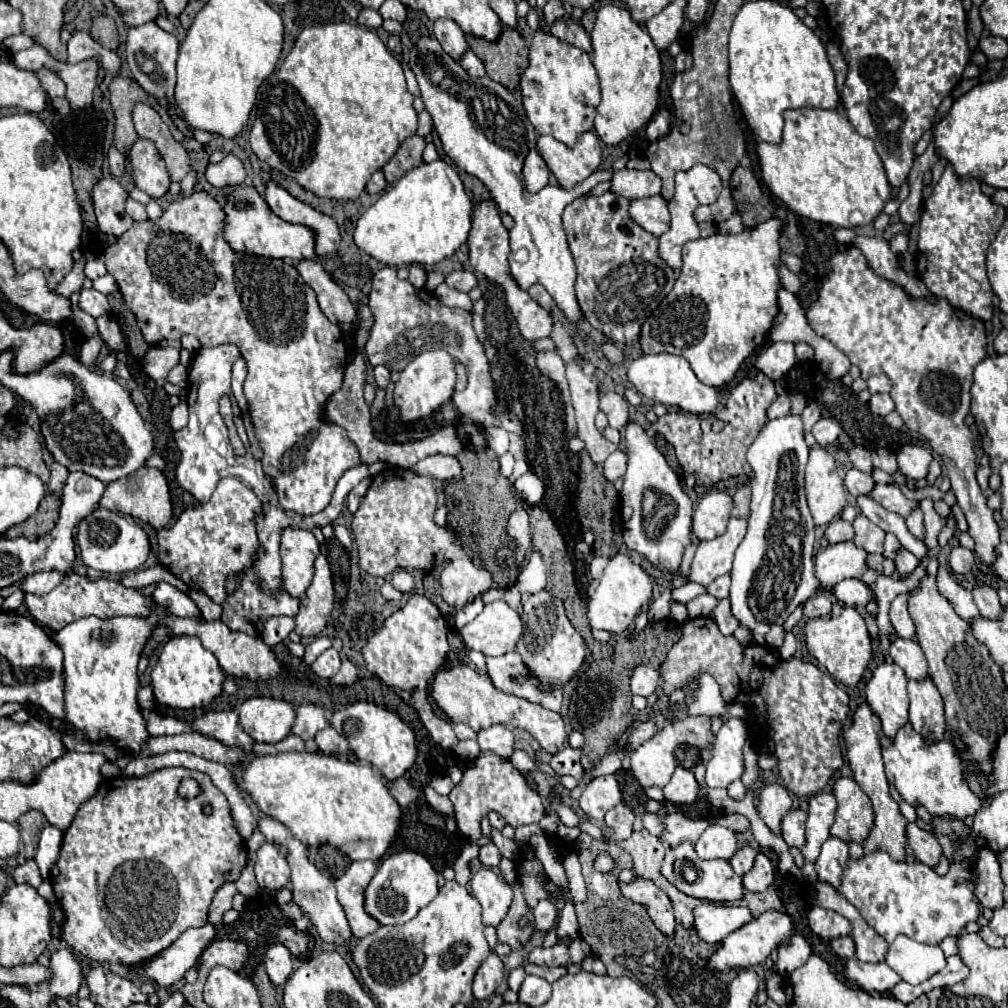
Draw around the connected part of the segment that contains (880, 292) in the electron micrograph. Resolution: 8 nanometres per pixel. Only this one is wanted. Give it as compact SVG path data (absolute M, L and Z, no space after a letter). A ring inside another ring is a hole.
M856 244L834 252L828 266L830 272L818 300L806 312L808 324L842 350L860 368L864 380L872 374L886 374L892 380L890 396L896 402L896 412L942 456L952 492L970 526L974 554L982 564L992 566L998 556L994 550L1000 544L998 524L976 482L976 454L964 424L970 408L972 372L986 358L988 340L982 320L952 308L946 298L912 298L902 286L878 276Z

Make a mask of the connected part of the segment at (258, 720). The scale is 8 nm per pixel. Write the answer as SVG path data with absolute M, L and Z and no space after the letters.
M250 698L240 708L240 726L256 742L280 742L294 726L292 704L276 698Z

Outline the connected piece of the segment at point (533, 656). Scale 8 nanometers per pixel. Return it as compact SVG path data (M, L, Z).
M542 590L542 592L538 592L538 594L528 596L528 598L522 602L522 606L524 606L524 614L522 614L522 618L524 618L524 634L522 634L520 642L518 642L518 654L522 656L522 660L526 662L526 666L532 670L532 674L542 682L542 686L550 686L552 682L556 682L556 684L566 684L566 682L574 676L574 672L582 666L582 660L584 660L588 648L586 648L582 636L574 630L574 626L572 626L570 620L566 618L562 600L556 598L556 596L552 596L552 594L546 592L546 590Z

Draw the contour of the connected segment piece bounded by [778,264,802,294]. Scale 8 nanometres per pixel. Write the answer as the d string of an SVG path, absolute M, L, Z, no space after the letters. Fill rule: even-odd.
M778 264L778 276L780 276L780 282L782 282L782 286L784 286L788 292L796 294L796 292L800 290L800 286L802 286L800 278L798 278L794 272L790 272L786 266Z

